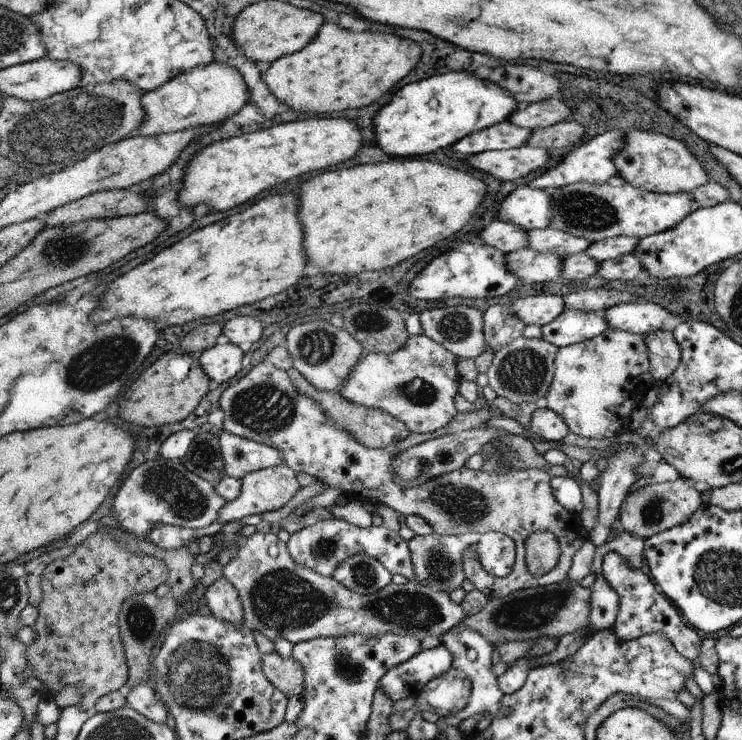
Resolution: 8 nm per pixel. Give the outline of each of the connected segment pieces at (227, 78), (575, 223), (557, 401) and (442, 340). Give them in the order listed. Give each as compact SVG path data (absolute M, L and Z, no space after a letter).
M213 60L210 64L179 74L159 89L142 94L141 98L145 117L132 136L158 137L162 133L200 129L225 121L249 101L249 90L239 71Z
M620 177L612 181L606 181L601 185L579 182L556 188L543 189L550 195L552 218L550 228L573 234L575 237L582 237L591 243L614 237L636 237L644 238L659 232L668 230L676 223L682 222L698 206L690 193L653 193L644 189L639 189L622 181Z
M610 328L594 338L560 347L555 356L553 381L545 396L547 408L564 419L569 432L586 438L616 438L630 429L630 415L642 405L644 395L656 384L650 374L646 349L643 335Z
M445 304L442 308L430 308L419 313L419 319L423 333L432 340L444 346L459 359L474 359L487 350L485 336L483 333L484 319L483 312L474 307L463 304Z

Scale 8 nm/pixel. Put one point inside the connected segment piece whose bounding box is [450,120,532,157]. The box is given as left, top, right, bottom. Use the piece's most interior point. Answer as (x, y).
(503, 135)

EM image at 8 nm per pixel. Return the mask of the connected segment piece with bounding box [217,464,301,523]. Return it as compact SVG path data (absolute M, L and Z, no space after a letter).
M286 464L257 470L247 474L241 481L242 495L239 502L238 500L227 501L226 506L219 514L218 522L240 521L241 518L252 516L252 514L264 514L264 512L270 512L271 510L280 510L280 508L290 502L290 498L301 487L298 483L297 472L294 472Z

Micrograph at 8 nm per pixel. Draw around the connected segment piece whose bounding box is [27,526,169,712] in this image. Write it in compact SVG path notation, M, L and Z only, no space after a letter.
M100 526L98 531L82 541L71 555L63 560L51 560L46 566L41 580L42 601L37 606L39 615L32 626L38 636L36 641L27 647L33 676L45 686L42 695L56 695L66 685L74 685L82 694L80 706L89 712L94 710L96 701L105 694L126 689L130 668L127 666L126 650L119 626L124 602L136 595L154 592L161 584L166 583L169 577L168 567L162 559L133 553L121 547L109 530L110 528Z

